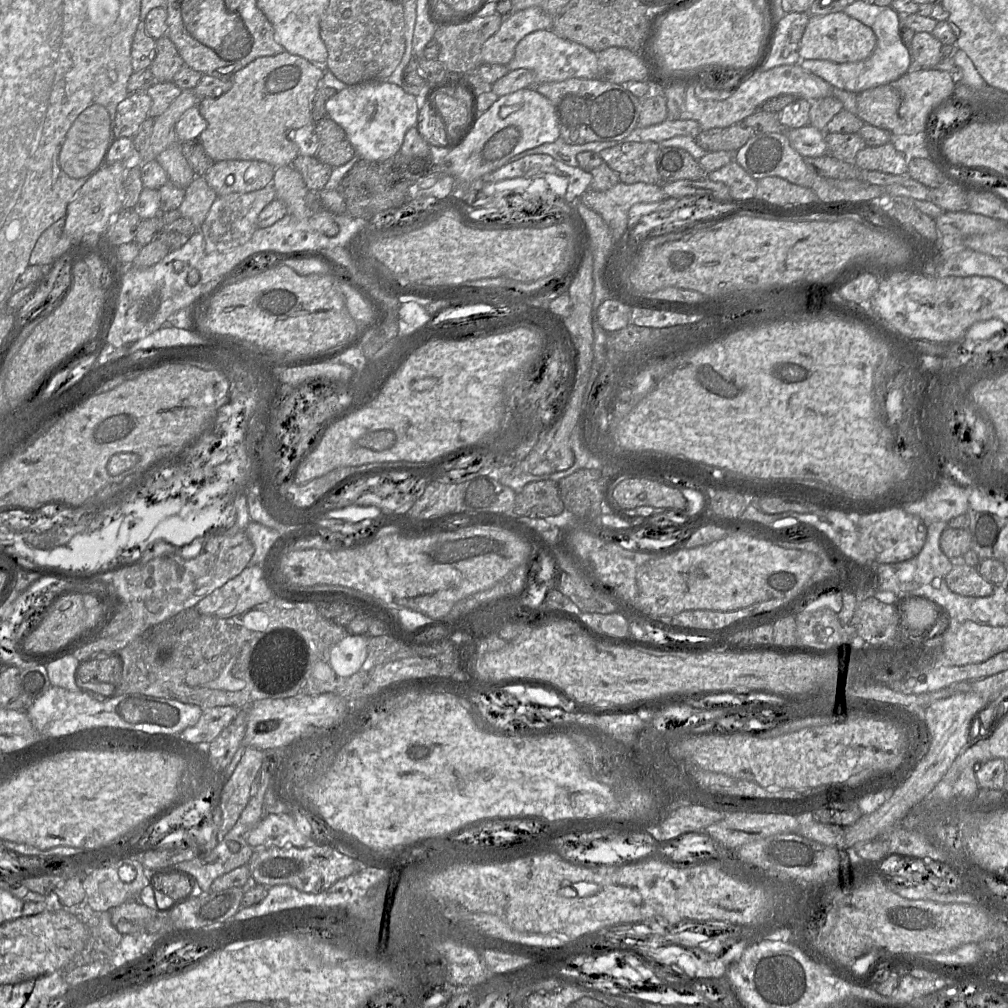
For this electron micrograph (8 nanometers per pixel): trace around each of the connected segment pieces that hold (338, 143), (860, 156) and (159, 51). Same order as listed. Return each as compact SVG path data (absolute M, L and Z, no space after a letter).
M325 117L315 123L318 136L316 158L331 167L339 167L355 156L355 150L344 130L332 119Z
M891 142L861 149L855 157L854 165L858 170L880 171L893 175L907 174L908 171L904 154L896 150Z
M165 35L156 40L155 57L149 67L157 82L173 82L175 74L183 67L185 63L178 53L173 42Z

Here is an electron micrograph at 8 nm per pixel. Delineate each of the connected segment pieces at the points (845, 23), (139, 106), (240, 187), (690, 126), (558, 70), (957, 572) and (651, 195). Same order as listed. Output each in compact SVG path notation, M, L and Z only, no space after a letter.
M845 12L810 16L799 43L801 60L827 60L834 63L852 63L867 59L876 47L876 36L871 27L848 16Z
M146 92L129 93L116 108L114 135L116 138L132 138L148 117L151 98Z
M223 160L215 162L203 177L218 196L225 196L253 192L272 184L275 169L264 161Z
M666 119L662 123L645 128L636 127L632 133L621 141L661 142L675 136L696 137L700 132L700 125L694 120Z
M541 29L526 35L516 46L508 70L525 68L535 75L535 86L569 78L597 78L598 54L586 46L564 39L553 29Z
M953 561L953 567L946 575L949 589L962 596L984 597L992 594L994 585L985 580L975 567L961 561Z
M619 182L606 191L591 188L581 196L581 202L597 212L612 231L612 241L628 230L628 212L636 203L659 202L668 198L661 185L636 182L625 184Z

